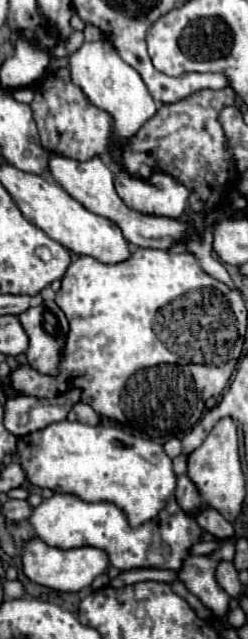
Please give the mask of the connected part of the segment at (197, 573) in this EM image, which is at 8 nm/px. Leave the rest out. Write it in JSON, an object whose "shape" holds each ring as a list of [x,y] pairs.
{"shape":[[[188,556],[178,572],[178,578],[194,596],[200,598],[204,606],[208,606],[216,616],[224,618],[228,614],[230,598],[216,582],[216,566],[218,560],[208,556]]]}

